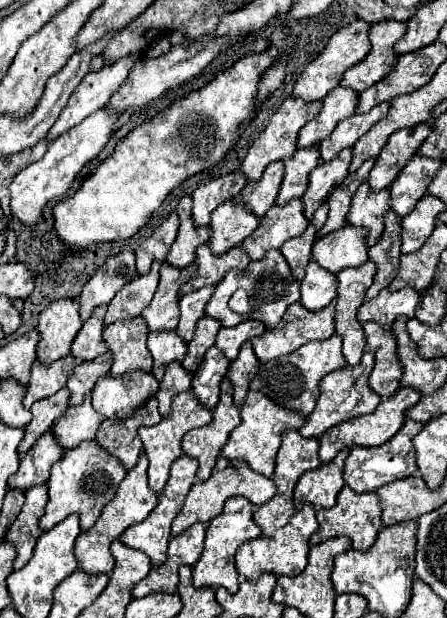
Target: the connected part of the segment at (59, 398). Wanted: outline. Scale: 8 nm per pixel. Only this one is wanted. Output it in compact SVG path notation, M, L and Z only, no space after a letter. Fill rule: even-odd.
M60 389L58 393L54 393L52 397L40 399L32 405L30 413L32 413L32 421L26 425L24 429L24 439L18 447L20 455L24 455L44 433L50 431L52 423L68 409L68 389Z

